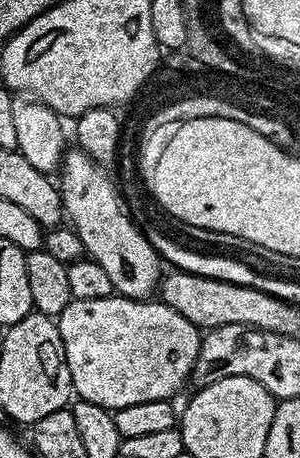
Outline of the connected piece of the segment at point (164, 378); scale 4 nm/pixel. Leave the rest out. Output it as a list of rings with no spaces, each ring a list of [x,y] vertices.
[[[114,295],[107,299],[79,299],[67,303],[55,318],[59,335],[63,339],[63,351],[67,359],[67,371],[71,371],[73,392],[80,400],[95,403],[99,407],[116,411],[131,407],[131,403],[169,401],[190,380],[195,359],[199,355],[202,330],[183,319],[179,311],[171,311],[159,299],[134,299]]]

